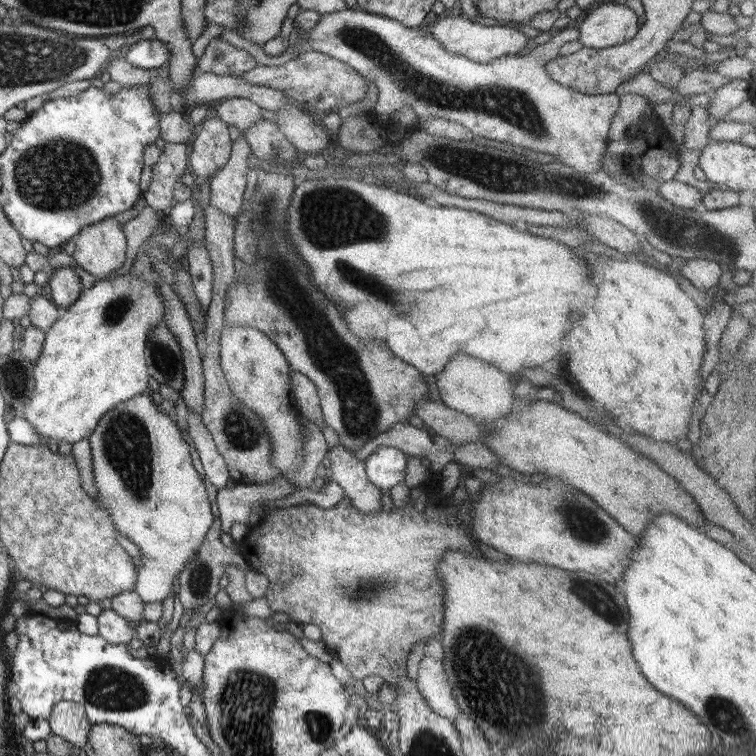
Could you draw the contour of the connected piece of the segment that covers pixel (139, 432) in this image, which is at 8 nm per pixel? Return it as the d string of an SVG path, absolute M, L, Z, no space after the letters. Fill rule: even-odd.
M149 392L132 396L109 411L88 436L92 454L93 482L96 484L97 498L93 500L107 511L120 537L133 542L141 552L141 565L136 566L136 592L144 603L163 600L171 594L173 578L183 565L195 554L205 533L215 519L210 489L199 478L191 458L189 447L181 438L181 433L152 400Z

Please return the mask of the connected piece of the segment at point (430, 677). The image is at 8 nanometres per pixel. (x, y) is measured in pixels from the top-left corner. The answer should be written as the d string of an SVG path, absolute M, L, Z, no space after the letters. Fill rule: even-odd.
M425 654L419 661L415 683L421 698L435 714L452 723L462 715L461 709L457 707L453 698L447 675L439 661Z

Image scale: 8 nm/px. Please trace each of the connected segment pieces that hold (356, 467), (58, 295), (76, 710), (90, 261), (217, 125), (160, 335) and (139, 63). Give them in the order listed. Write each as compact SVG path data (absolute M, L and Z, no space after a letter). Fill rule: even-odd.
M341 445L328 447L327 456L332 462L330 480L341 487L344 499L366 515L379 510L382 492L366 478L364 463Z
M57 267L51 275L48 285L50 286L51 302L60 311L71 306L83 289L79 277L75 275L71 267Z
M71 701L56 702L48 723L51 733L69 741L77 751L83 748L90 724L84 708L80 704Z
M105 217L77 233L74 251L70 256L76 266L98 281L123 264L126 251L124 240L122 225L112 217Z
M216 116L202 121L187 160L197 182L210 179L227 162L232 145L227 127Z
M163 321L158 322L148 332L142 355L145 358L146 374L150 377L152 386L165 385L175 393L182 391L182 357L175 337Z
M136 39L129 42L124 59L135 68L157 69L168 61L169 50L157 39Z

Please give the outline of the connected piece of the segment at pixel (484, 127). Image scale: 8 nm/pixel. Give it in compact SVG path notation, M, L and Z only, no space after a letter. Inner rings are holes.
M344 9L335 13L321 15L319 22L316 22L314 28L308 32L308 40L304 48L322 52L324 55L329 55L331 58L337 59L339 62L348 64L351 68L354 68L366 80L366 82L372 82L375 85L377 96L372 106L372 114L374 114L375 119L377 119L377 124L384 129L393 123L392 116L395 110L399 110L399 108L403 108L403 106L409 106L409 108L415 112L415 116L419 121L425 120L429 117L439 117L464 126L475 136L509 143L513 146L530 149L531 152L535 150L538 154L549 154L554 156L557 162L566 164L578 173L589 174L595 171L602 171L600 161L603 159L603 154L605 154L606 146L609 142L607 139L607 130L609 130L611 120L613 120L613 116L615 116L615 112L617 112L617 107L619 106L618 96L614 92L609 94L598 94L595 96L581 94L571 88L560 85L558 82L553 82L547 76L544 69L544 63L549 62L549 60L559 55L559 47L564 42L578 40L578 38L579 33L577 27L561 29L561 32L552 35L549 41L542 45L536 45L533 49L527 52L527 54L523 54L523 56L500 56L495 60L489 60L487 64L479 64L461 56L461 54L447 52L431 35L421 35L421 33L418 33L417 29L407 28L402 24L399 24L396 20L379 15L373 15L360 10L353 11L350 9Z

